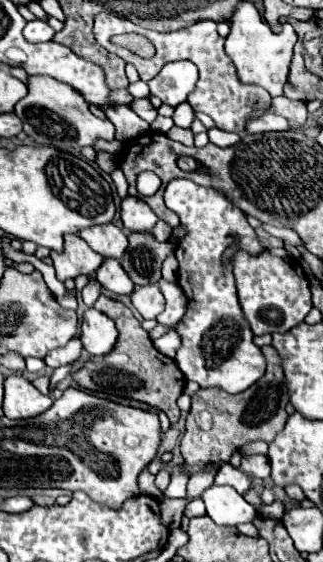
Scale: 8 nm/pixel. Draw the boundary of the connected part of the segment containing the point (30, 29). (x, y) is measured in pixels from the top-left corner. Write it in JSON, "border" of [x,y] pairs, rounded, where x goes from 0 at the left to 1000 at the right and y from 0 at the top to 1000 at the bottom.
{"border":[[[108,34],[108,37],[96,37],[96,41],[77,44],[71,62],[77,62],[77,69],[90,77],[133,77],[133,73],[158,73],[164,62],[170,62],[170,55],[139,37]]]}

